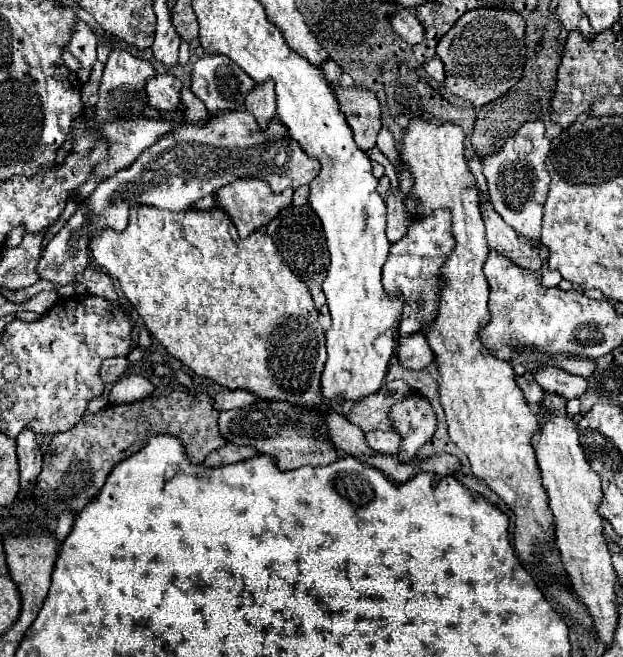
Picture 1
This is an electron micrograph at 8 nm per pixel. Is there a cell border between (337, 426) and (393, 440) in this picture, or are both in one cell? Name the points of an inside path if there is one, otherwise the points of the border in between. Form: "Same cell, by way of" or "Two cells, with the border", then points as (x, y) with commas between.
Two cells, with the border (365, 433), (366, 442), (368, 443), (368, 446), (370, 448), (373, 448), (377, 453)

